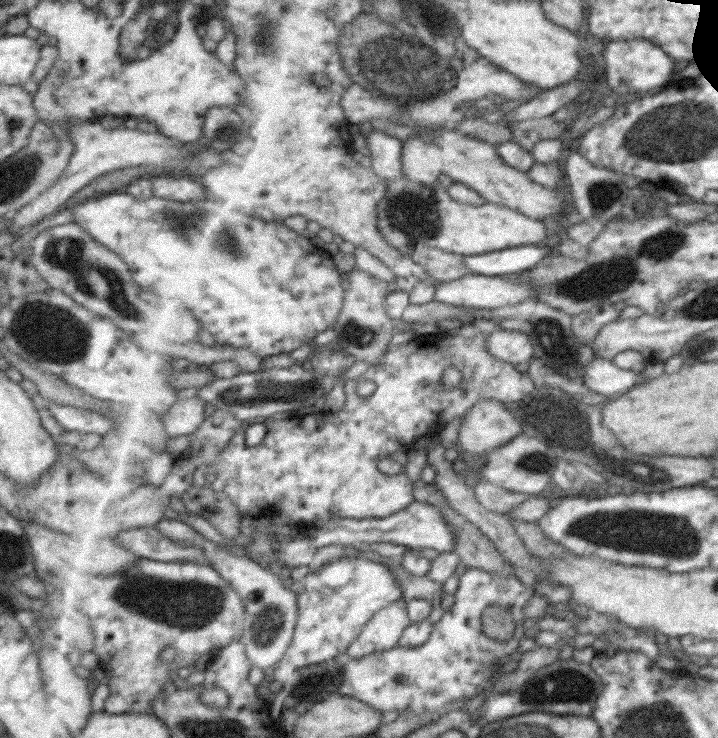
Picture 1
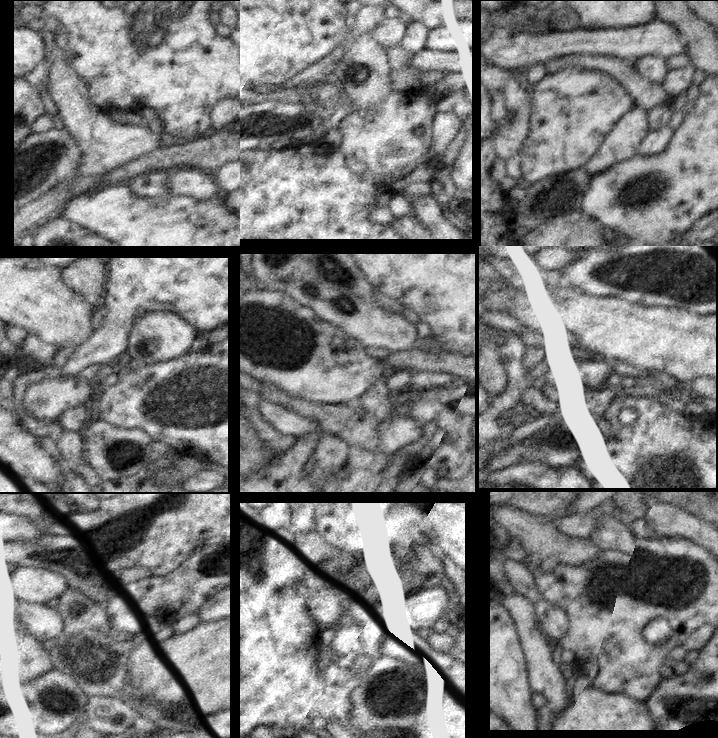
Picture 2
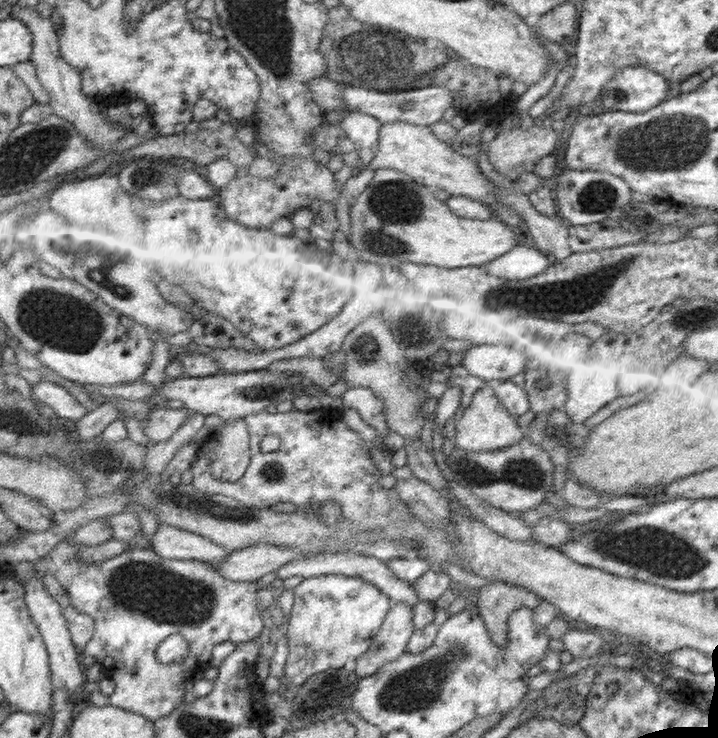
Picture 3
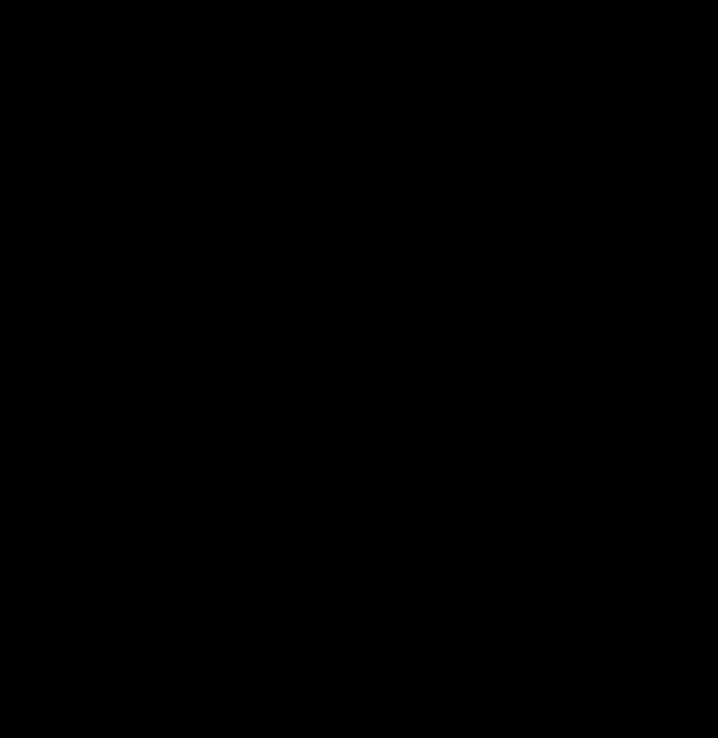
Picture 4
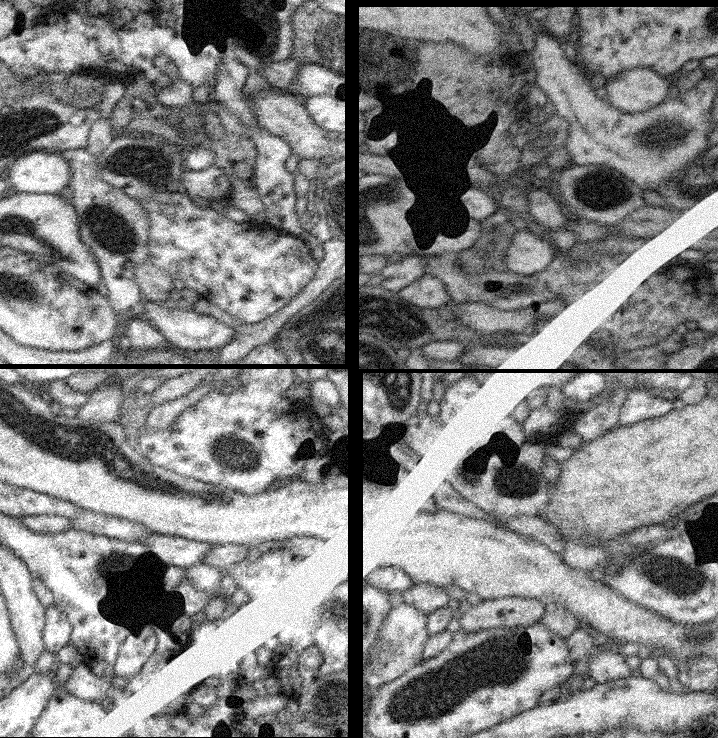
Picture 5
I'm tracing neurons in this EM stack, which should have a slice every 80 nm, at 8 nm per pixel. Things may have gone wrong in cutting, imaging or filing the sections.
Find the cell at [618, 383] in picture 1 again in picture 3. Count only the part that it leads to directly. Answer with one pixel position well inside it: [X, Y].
[592, 386]

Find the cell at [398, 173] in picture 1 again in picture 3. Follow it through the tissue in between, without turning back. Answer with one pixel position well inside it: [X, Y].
[362, 130]

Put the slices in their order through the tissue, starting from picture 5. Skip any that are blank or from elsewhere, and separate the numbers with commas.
5, 3, 2, 1

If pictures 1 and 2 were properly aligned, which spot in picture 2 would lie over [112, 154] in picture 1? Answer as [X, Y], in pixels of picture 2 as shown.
[119, 147]

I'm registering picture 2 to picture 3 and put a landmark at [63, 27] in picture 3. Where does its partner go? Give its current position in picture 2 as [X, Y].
[73, 33]

